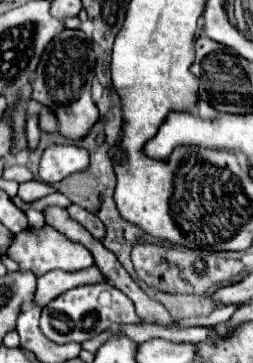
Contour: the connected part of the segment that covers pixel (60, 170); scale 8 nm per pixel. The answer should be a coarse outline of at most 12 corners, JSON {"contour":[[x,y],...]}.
{"contour":[[52,145],[42,155],[40,179],[58,183],[88,167],[88,151]]}

